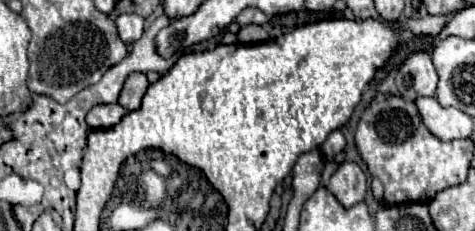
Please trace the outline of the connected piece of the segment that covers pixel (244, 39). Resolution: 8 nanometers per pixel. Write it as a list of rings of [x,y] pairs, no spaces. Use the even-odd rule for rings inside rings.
[[[256,24],[244,26],[244,28],[240,28],[240,32],[238,32],[238,42],[242,42],[242,44],[266,42],[268,38],[270,38],[270,34],[266,32],[266,28],[264,28],[264,26],[256,26]]]

